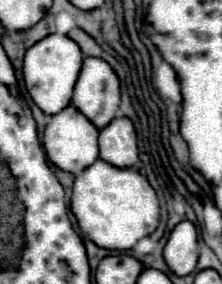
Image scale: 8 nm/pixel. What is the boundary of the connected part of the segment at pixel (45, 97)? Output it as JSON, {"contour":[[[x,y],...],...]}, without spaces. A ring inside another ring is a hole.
{"contour":[[[59,33],[47,35],[45,39],[37,41],[25,55],[25,63],[23,63],[23,77],[25,77],[25,85],[29,95],[33,97],[33,101],[37,103],[37,107],[47,113],[47,115],[55,115],[59,111],[63,111],[73,97],[73,87],[75,81],[79,77],[83,65],[83,51],[79,49],[79,45]]]}

